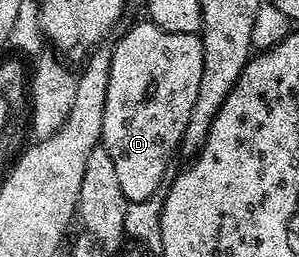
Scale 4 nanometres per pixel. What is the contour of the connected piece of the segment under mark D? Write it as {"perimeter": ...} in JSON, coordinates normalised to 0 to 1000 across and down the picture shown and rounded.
{"perimeter":[[[482,74],[472,97],[428,113],[391,175],[371,179],[368,339],[355,339],[355,447],[341,447],[341,560],[381,619],[395,728],[431,790],[502,774],[538,747],[548,669],[575,626],[575,591],[605,576],[649,385],[662,385],[662,323],[676,323],[682,175],[649,128],[572,128]]]}

